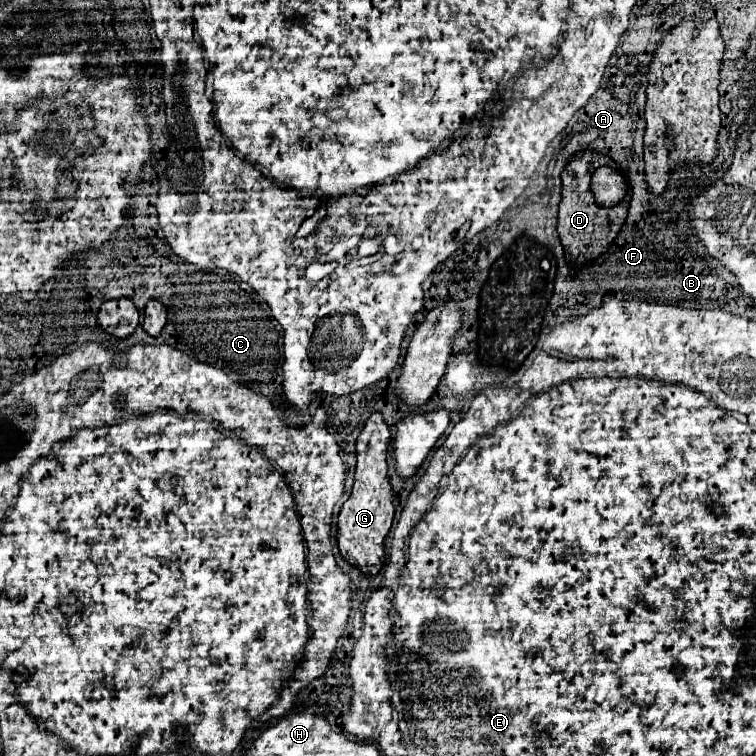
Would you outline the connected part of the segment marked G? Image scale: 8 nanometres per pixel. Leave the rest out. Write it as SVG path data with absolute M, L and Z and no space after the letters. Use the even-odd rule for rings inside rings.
M371 413L371 417L365 421L365 427L361 429L357 437L357 469L355 469L355 483L351 497L343 503L339 513L339 551L341 555L357 565L361 571L377 575L383 563L383 541L391 529L393 523L393 489L389 483L389 465L387 465L387 449L389 449L391 433L383 421L383 415Z

